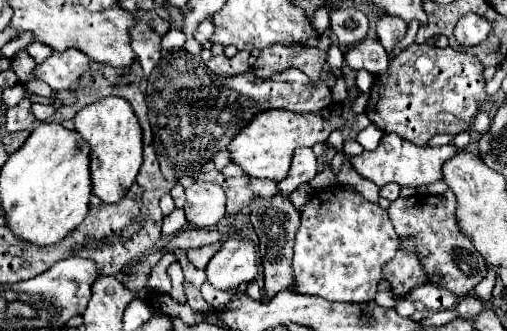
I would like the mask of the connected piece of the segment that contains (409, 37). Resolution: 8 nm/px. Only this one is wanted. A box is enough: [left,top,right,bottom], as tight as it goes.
[393,22,417,58]

